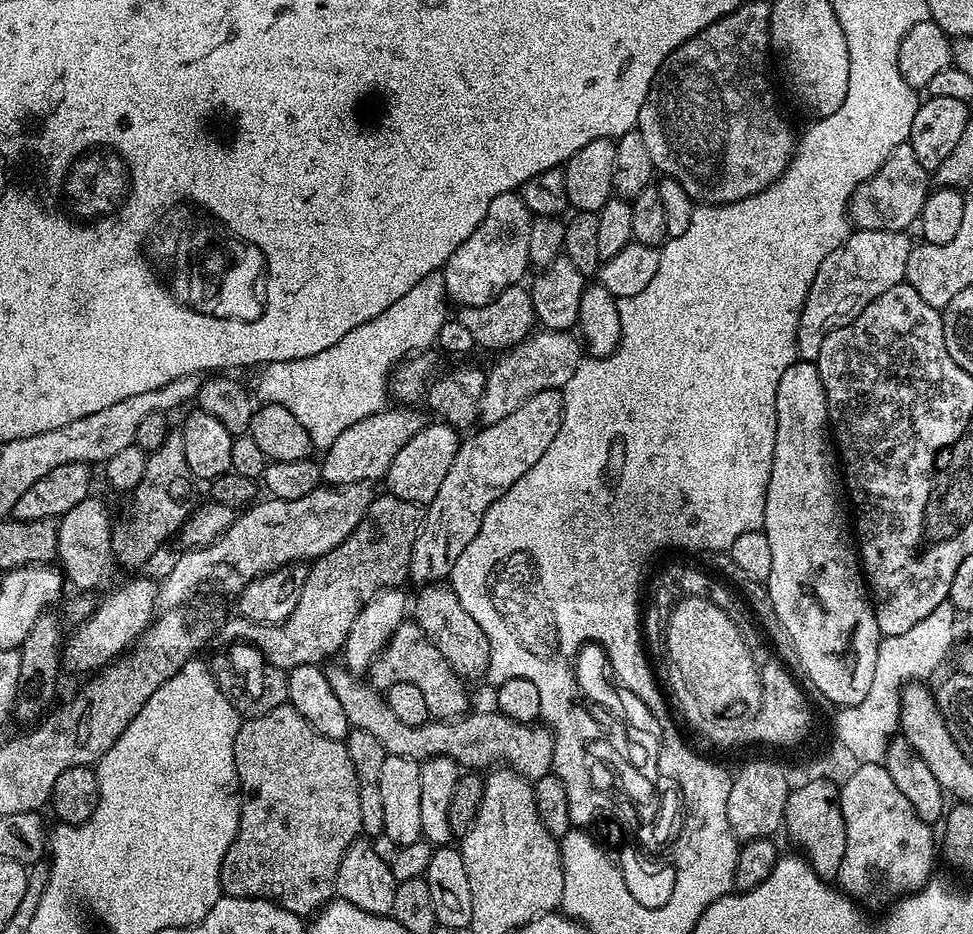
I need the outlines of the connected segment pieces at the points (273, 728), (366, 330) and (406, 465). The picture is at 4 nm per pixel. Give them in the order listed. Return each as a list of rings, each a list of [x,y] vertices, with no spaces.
[[[278,704],[274,710],[261,712],[259,716],[245,719],[241,723],[234,738],[234,766],[240,779],[240,825],[230,850],[226,850],[226,858],[222,858],[220,886],[223,895],[269,900],[290,910],[295,916],[311,917],[333,899],[342,854],[346,854],[346,850],[350,850],[352,843],[361,835],[362,810],[358,807],[358,774],[354,770],[354,762],[350,762],[350,754],[344,741],[326,738],[326,734],[318,734],[318,730],[314,730],[314,726],[310,726],[310,722],[306,722],[306,718],[302,718],[302,714],[298,714],[298,710],[294,710],[291,704]]]
[[[433,274],[422,278],[394,306],[386,306],[378,318],[350,330],[346,338],[334,342],[322,354],[310,354],[310,358],[294,358],[286,362],[270,362],[259,369],[260,381],[254,384],[254,396],[260,404],[277,404],[286,406],[298,422],[302,422],[302,430],[312,440],[312,447],[316,450],[326,450],[342,430],[350,430],[354,422],[362,422],[362,418],[370,418],[374,414],[383,412],[390,404],[390,389],[388,377],[392,375],[392,369],[401,360],[413,355],[423,353],[435,345],[438,338],[438,330],[442,330],[442,322],[449,319],[450,301],[448,291],[444,285],[444,277],[440,274]]]
[[[443,422],[425,423],[423,428],[394,454],[394,462],[390,462],[390,470],[386,477],[387,491],[393,496],[417,506],[427,506],[434,494],[438,494],[438,486],[442,486],[442,478],[454,463],[454,454],[460,449],[461,433]]]

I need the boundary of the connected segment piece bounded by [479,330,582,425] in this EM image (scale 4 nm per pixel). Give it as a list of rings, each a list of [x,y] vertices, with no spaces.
[[[536,330],[516,347],[505,351],[499,357],[501,360],[492,369],[487,369],[486,386],[480,399],[479,423],[485,425],[502,422],[506,414],[514,414],[514,410],[518,410],[522,402],[534,398],[534,394],[551,388],[560,390],[567,386],[570,378],[574,378],[574,370],[578,370],[582,359],[581,341],[572,335],[571,331]]]

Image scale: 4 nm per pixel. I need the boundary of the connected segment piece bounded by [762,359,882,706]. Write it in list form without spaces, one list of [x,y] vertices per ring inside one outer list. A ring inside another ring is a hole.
[[[797,359],[796,363],[788,367],[786,374],[782,374],[782,379],[778,382],[774,462],[770,470],[768,489],[766,490],[766,510],[764,511],[764,526],[762,530],[770,542],[770,578],[766,582],[766,587],[770,594],[770,602],[774,606],[774,614],[778,614],[778,622],[782,622],[786,634],[794,642],[794,650],[798,650],[798,658],[800,659],[800,665],[802,666],[806,680],[809,680],[830,703],[836,704],[835,706],[845,706],[861,702],[862,698],[869,692],[870,682],[873,681],[874,666],[878,659],[878,650],[882,635],[876,621],[876,612],[872,609],[870,593],[862,571],[858,548],[854,543],[854,532],[850,527],[850,512],[846,507],[846,488],[842,483],[842,468],[838,463],[838,453],[834,447],[828,422],[826,390],[822,386],[822,378],[818,374],[815,363],[811,360]]]

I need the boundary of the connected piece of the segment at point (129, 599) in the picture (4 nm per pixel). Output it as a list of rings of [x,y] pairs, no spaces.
[[[154,579],[132,580],[105,600],[101,599],[88,619],[75,627],[76,633],[67,637],[62,648],[63,671],[95,674],[117,656],[123,656],[147,633],[157,615],[159,598],[160,585]]]

